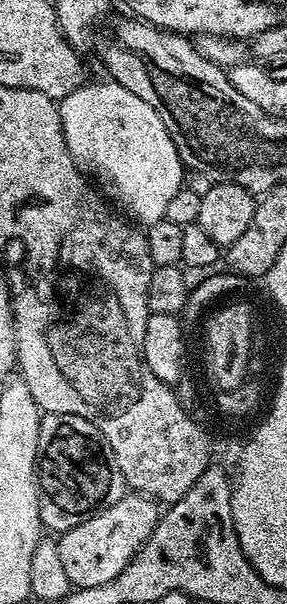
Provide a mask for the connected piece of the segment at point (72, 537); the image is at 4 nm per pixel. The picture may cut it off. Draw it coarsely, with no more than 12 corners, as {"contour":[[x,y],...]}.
{"contour":[[127,494],[57,537],[71,585],[112,582],[159,515]]}

